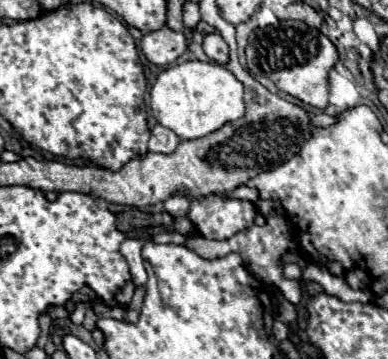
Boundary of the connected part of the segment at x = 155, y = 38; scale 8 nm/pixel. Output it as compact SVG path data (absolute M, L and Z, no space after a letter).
M163 27L159 31L151 31L151 33L143 35L139 47L149 63L165 67L165 65L175 63L185 53L187 39L183 33Z

